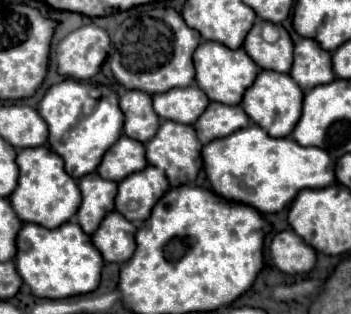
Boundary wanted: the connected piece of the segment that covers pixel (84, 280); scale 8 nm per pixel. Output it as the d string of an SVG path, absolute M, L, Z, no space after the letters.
M66 222L54 230L40 224L24 224L18 234L16 268L22 280L30 286L32 294L38 298L70 298L94 292L100 282L102 264L102 254L76 222Z

